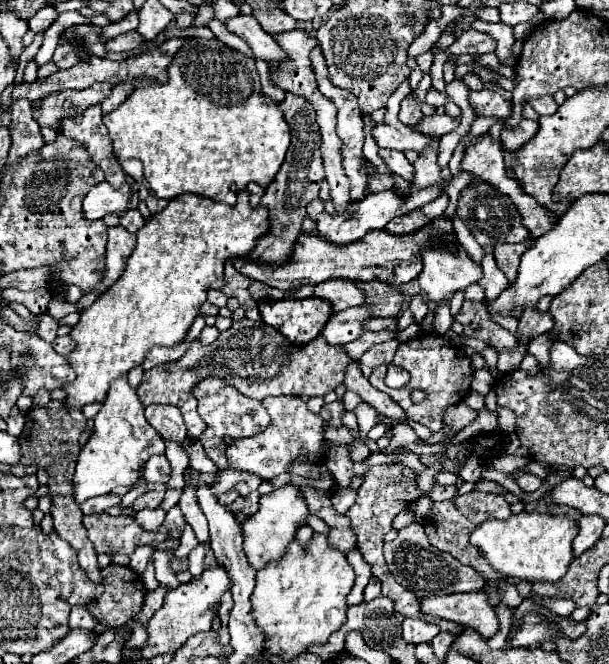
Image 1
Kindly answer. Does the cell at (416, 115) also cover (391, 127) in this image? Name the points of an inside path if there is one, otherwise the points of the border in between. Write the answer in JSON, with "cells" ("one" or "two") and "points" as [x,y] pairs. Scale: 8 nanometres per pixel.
{"cells":"two","points":[[412,94],[407,95],[401,101],[398,118],[400,119],[400,122],[402,122],[402,124],[405,124],[407,127],[415,129]]}

